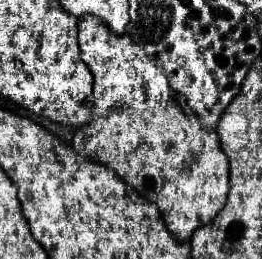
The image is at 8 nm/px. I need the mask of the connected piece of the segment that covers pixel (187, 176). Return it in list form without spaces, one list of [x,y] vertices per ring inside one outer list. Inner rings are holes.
[[[80,18],[78,44],[82,62],[90,68],[94,76],[94,118],[92,124],[86,124],[84,128],[73,128],[76,132],[72,142],[74,150],[92,162],[112,168],[144,200],[158,206],[166,228],[178,242],[188,242],[192,234],[200,226],[212,222],[226,204],[228,158],[220,148],[218,134],[200,126],[196,114],[192,114],[192,110],[188,108],[184,96],[172,92],[168,80],[164,80],[164,74],[160,74],[160,68],[156,68],[154,62],[144,56],[144,50],[140,50],[140,46],[136,46],[132,38],[112,36],[112,32],[96,18]]]

